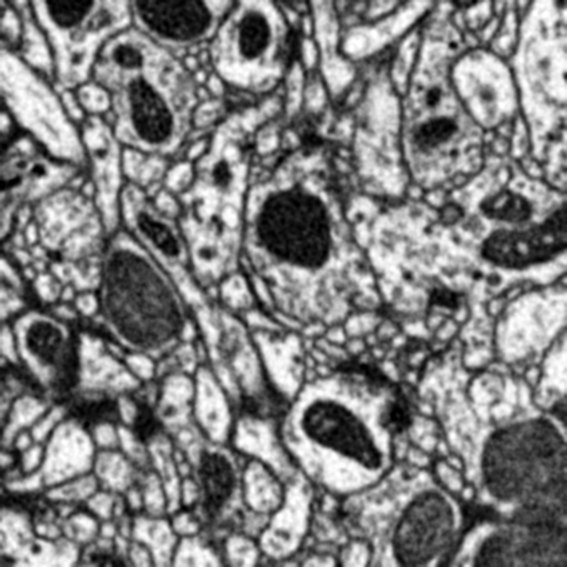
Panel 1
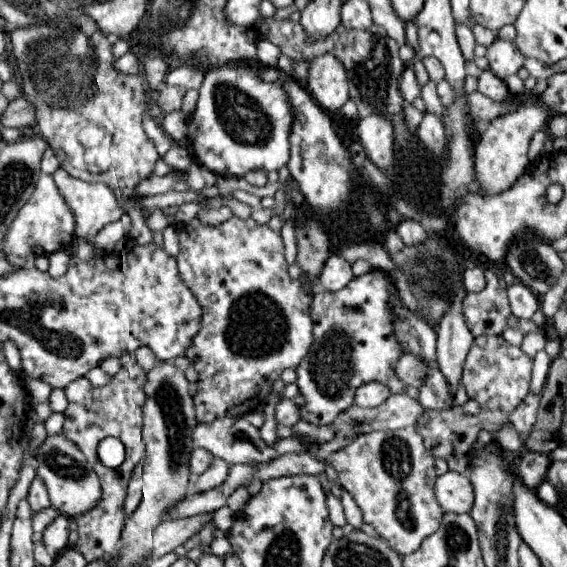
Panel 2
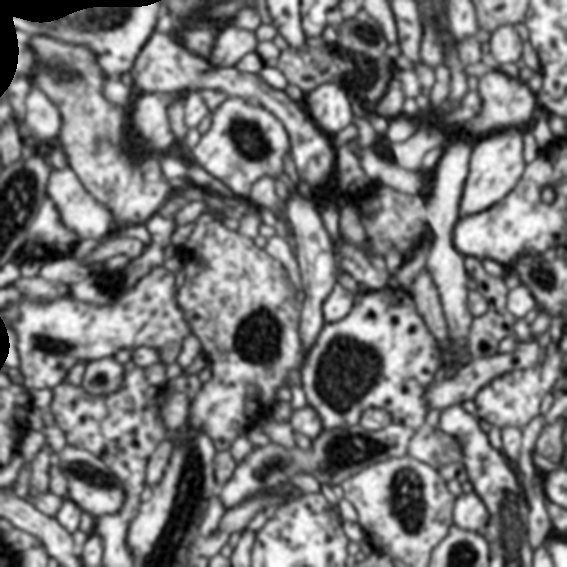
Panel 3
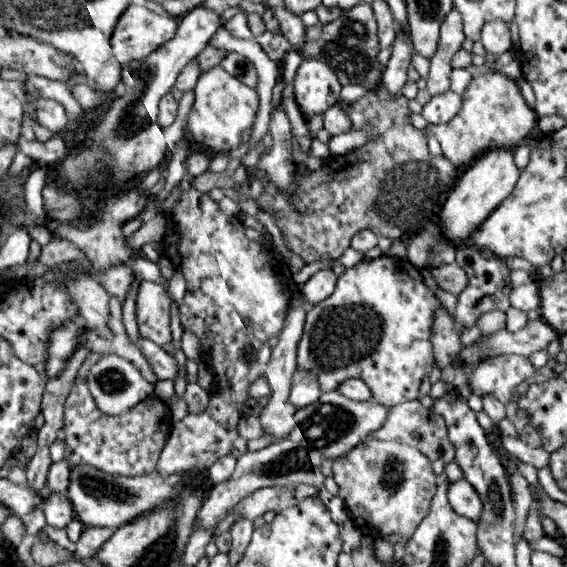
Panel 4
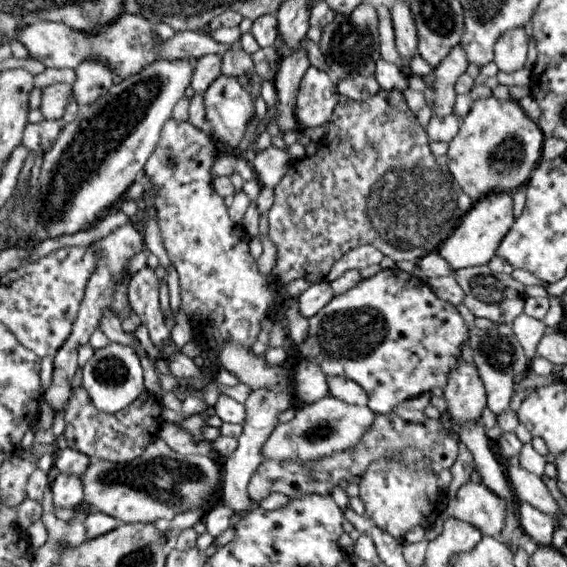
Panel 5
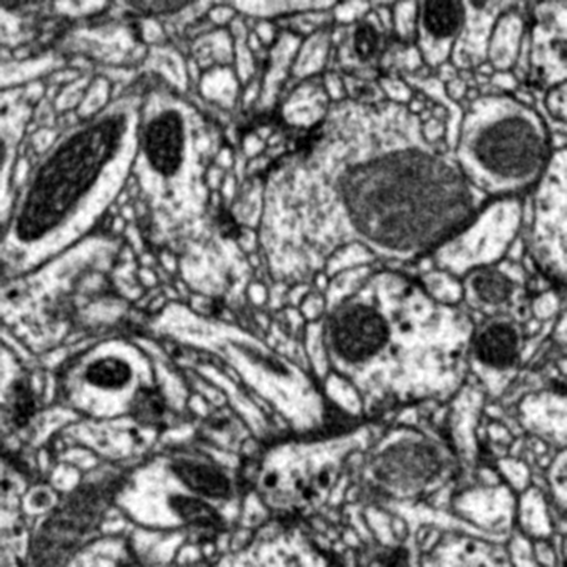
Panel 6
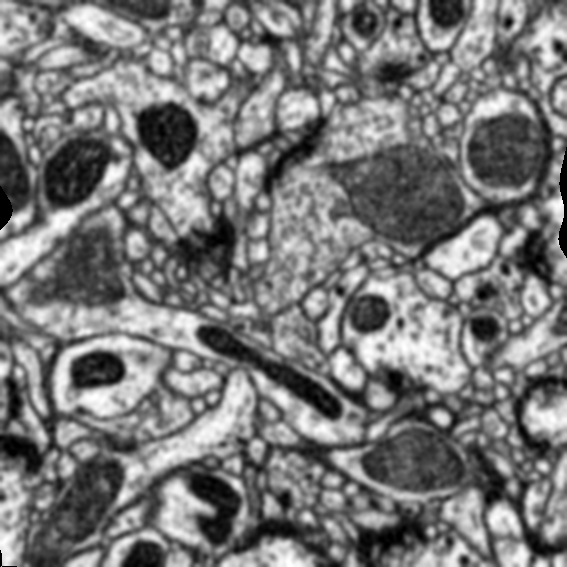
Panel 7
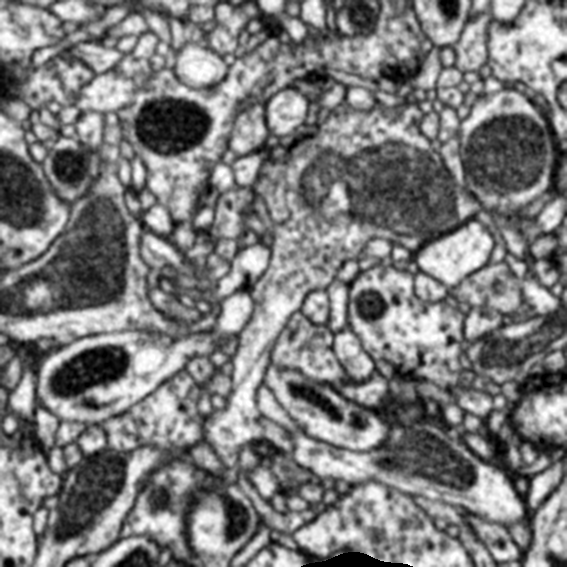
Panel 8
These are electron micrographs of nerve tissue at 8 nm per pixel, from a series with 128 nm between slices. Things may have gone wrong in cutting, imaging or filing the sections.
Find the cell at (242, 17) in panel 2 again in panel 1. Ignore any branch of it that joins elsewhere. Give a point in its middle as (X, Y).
(355, 557)

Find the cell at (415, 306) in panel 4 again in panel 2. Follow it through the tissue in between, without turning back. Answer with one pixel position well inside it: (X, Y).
(353, 344)

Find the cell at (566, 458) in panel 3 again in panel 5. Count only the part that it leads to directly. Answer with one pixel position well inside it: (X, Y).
(561, 413)

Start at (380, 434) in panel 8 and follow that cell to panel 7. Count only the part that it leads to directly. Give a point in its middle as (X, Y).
(84, 290)

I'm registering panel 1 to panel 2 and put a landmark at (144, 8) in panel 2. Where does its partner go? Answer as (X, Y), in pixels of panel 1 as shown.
(456, 524)

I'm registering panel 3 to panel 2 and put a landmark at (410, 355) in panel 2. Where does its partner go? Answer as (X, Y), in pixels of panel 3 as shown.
(417, 380)

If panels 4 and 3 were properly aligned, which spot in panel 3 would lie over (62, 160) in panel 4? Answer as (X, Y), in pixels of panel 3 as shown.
(70, 166)

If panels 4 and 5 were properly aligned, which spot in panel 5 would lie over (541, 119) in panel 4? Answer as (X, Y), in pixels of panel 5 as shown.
(548, 143)

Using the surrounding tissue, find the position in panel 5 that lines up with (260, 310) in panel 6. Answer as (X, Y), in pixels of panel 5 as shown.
(254, 312)

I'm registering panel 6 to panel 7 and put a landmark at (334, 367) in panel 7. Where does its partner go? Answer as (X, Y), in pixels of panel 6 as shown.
(330, 373)

